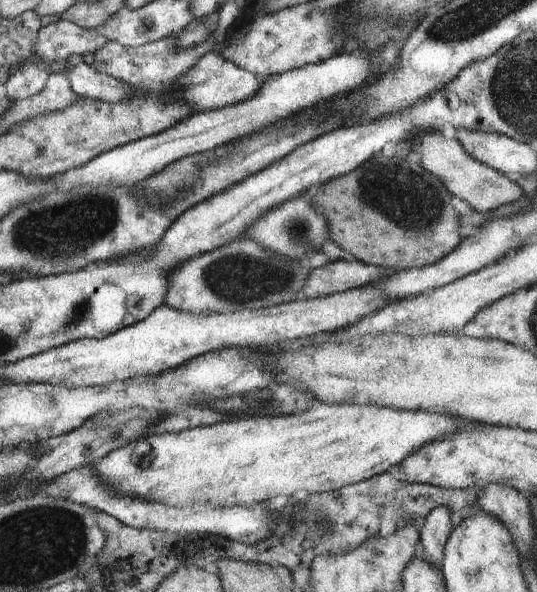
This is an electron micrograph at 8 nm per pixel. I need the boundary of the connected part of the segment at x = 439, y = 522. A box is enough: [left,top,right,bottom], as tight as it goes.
[419,506,455,569]

